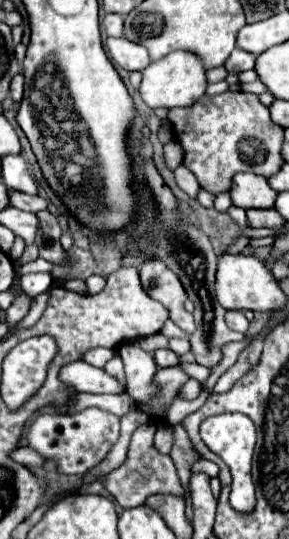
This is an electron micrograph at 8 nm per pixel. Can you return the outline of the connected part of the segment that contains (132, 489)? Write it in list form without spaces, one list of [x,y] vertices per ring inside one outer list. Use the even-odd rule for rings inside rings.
[[[151,420],[147,424],[139,426],[131,437],[129,456],[127,456],[125,464],[121,464],[109,476],[99,480],[99,482],[103,482],[107,486],[107,490],[117,498],[117,502],[123,508],[141,506],[147,500],[147,496],[151,496],[151,494],[179,494],[181,498],[187,496],[187,492],[181,486],[181,480],[177,476],[177,470],[173,466],[173,460],[153,448],[156,429],[156,423]]]

